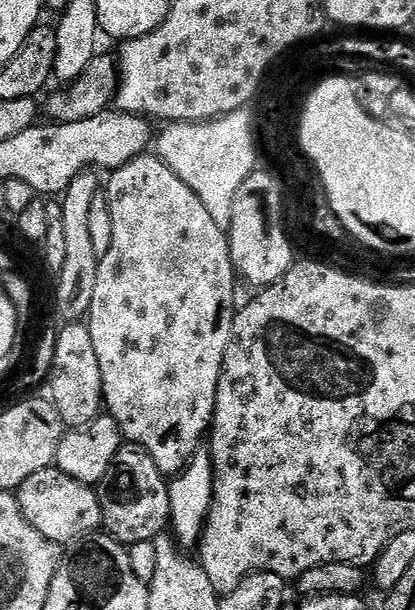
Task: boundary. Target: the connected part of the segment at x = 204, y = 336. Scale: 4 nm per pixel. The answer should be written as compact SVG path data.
M145 153L111 172L106 179L106 198L110 205L110 221L114 221L114 237L110 241L110 249L100 256L98 265L98 281L94 281L94 297L86 316L90 329L90 337L94 337L94 349L98 352L98 369L102 369L102 389L104 390L104 407L107 414L118 421L125 440L136 443L150 457L154 457L154 465L165 477L175 477L191 463L193 457L201 450L200 442L205 442L212 425L212 414L216 408L218 381L222 373L222 365L226 357L228 342L232 336L232 322L237 313L234 305L234 289L238 286L236 270L232 268L232 258L228 248L228 237L225 228L214 222L206 205L160 160L155 153Z

